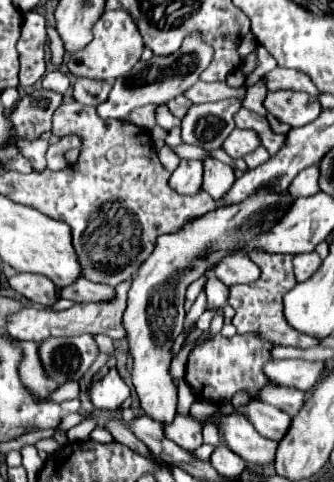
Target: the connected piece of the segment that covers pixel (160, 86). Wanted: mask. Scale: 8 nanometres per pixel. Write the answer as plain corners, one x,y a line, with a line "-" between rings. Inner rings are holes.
198,31
190,33
176,53
172,53
172,55
152,55
152,59
138,61
126,75
118,77
114,81
112,91
110,91
110,99
96,107
98,115
102,115
104,119
112,117
112,119
124,121
124,117
134,107
148,105
148,103
154,103
154,105
156,103
168,103
170,99
188,91
200,79
200,73
210,65
212,55
214,55
214,49
212,49
210,43
206,43
202,39
202,35

